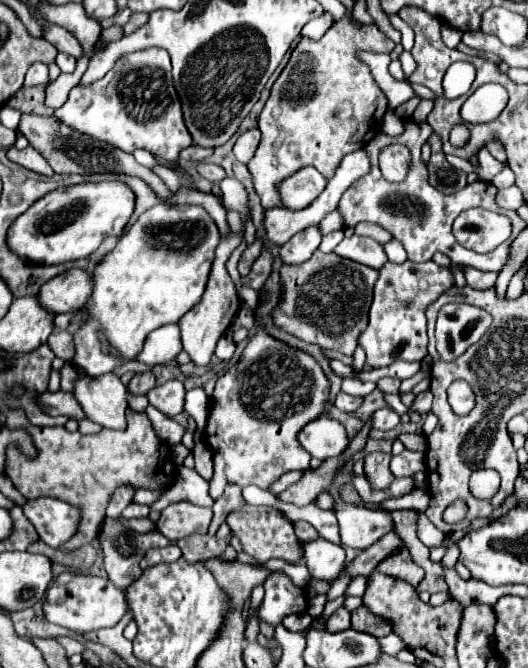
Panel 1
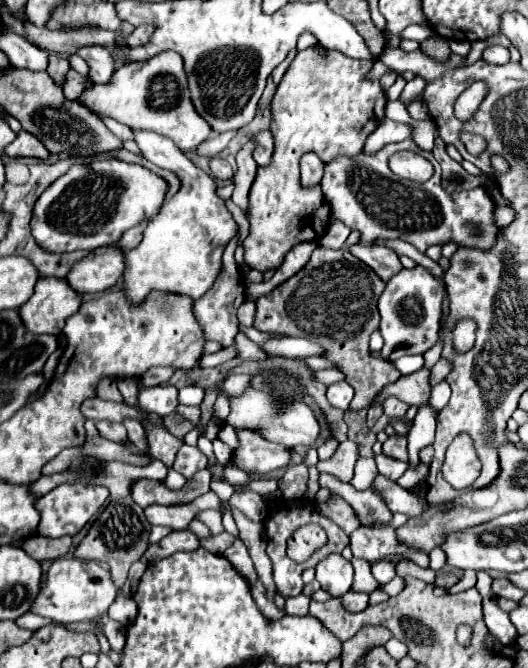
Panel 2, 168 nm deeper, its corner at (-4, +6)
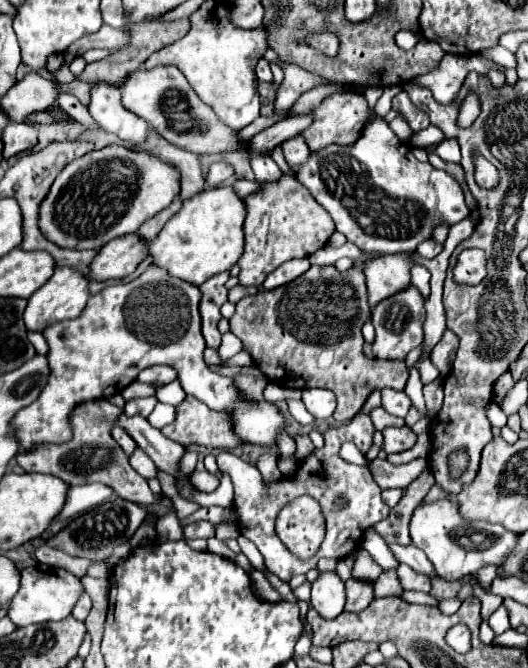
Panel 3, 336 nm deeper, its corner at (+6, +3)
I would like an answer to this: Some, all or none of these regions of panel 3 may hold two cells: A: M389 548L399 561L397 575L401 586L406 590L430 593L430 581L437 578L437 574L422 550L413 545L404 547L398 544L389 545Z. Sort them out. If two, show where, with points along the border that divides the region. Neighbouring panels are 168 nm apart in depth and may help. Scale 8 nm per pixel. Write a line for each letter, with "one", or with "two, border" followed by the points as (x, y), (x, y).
A: two, border (399, 563), (406, 563), (414, 570), (424, 573), (430, 579)

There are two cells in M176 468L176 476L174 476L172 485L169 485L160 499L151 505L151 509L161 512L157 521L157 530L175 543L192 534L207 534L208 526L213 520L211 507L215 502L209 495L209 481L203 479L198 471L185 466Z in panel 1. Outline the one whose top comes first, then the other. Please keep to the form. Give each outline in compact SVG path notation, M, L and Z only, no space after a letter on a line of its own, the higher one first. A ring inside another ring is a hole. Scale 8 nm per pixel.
M181 466L176 467L174 482L169 485L167 491L162 494L160 499L152 503L151 509L162 511L180 501L190 501L195 506L212 507L215 500L209 495L209 481L203 479L194 468Z
M180 501L162 509L157 530L171 542L192 534L205 535L213 520L211 507L195 506L190 501Z

